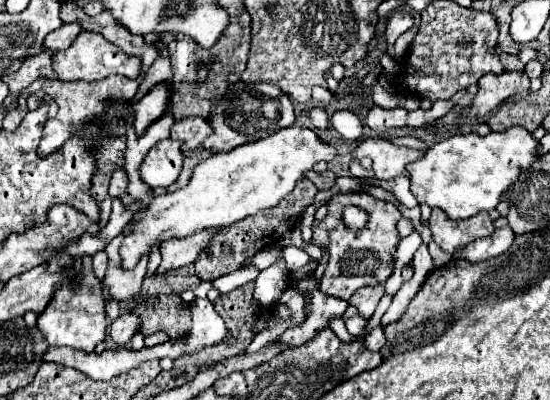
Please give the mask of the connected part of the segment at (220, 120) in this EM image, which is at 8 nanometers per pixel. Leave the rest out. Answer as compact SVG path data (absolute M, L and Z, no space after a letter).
M232 83L220 103L210 113L210 123L214 127L214 135L202 143L202 147L212 151L230 151L238 145L258 141L266 135L272 135L274 131L280 131L284 127L290 127L294 123L294 107L290 97L274 83Z

